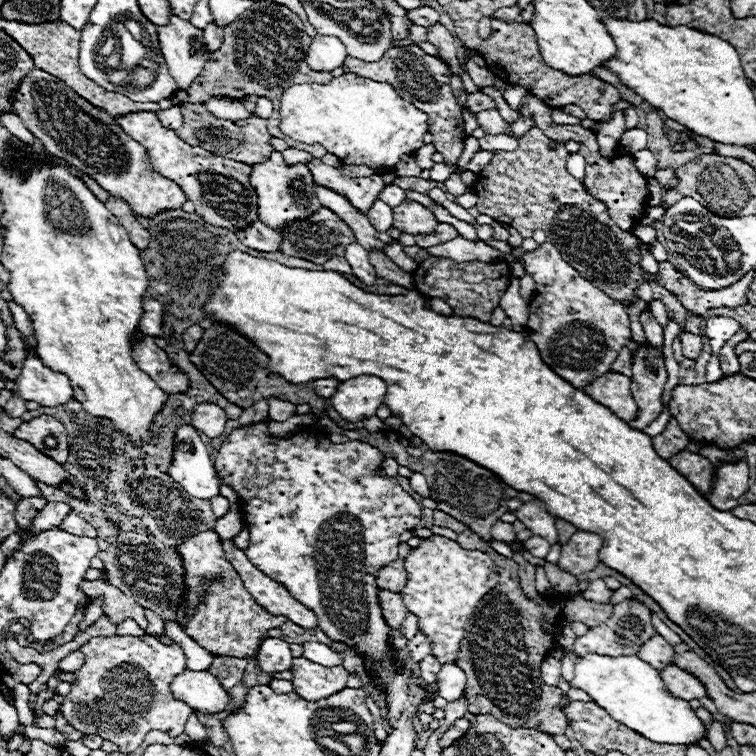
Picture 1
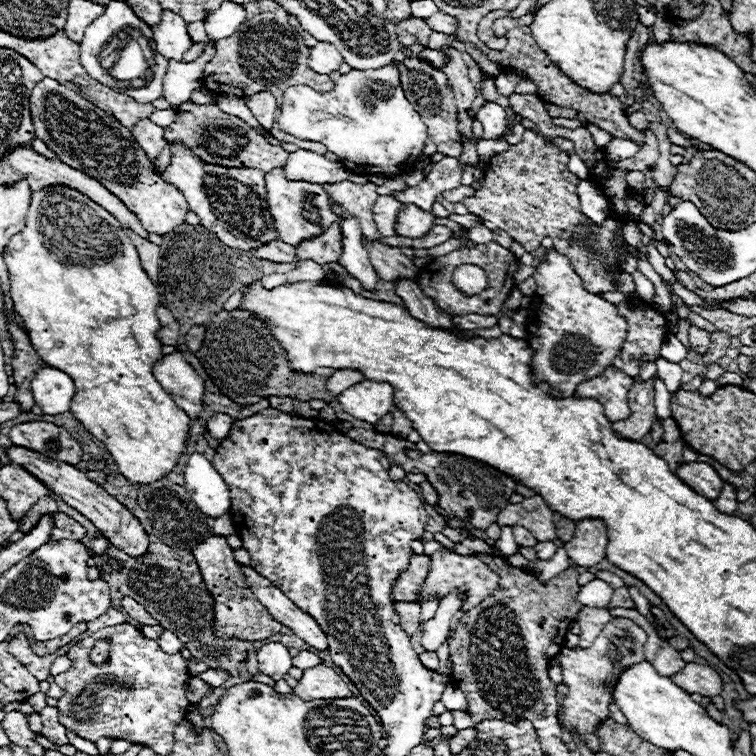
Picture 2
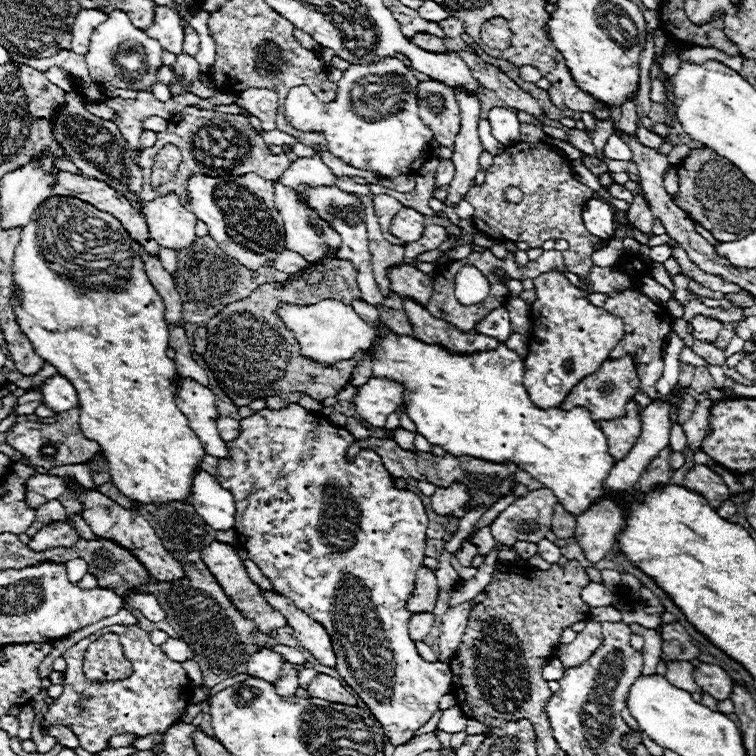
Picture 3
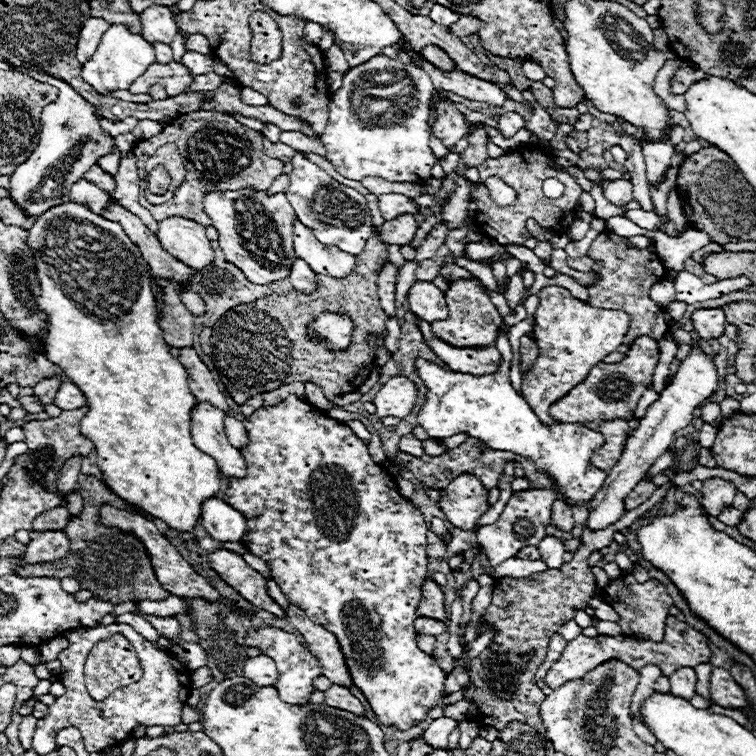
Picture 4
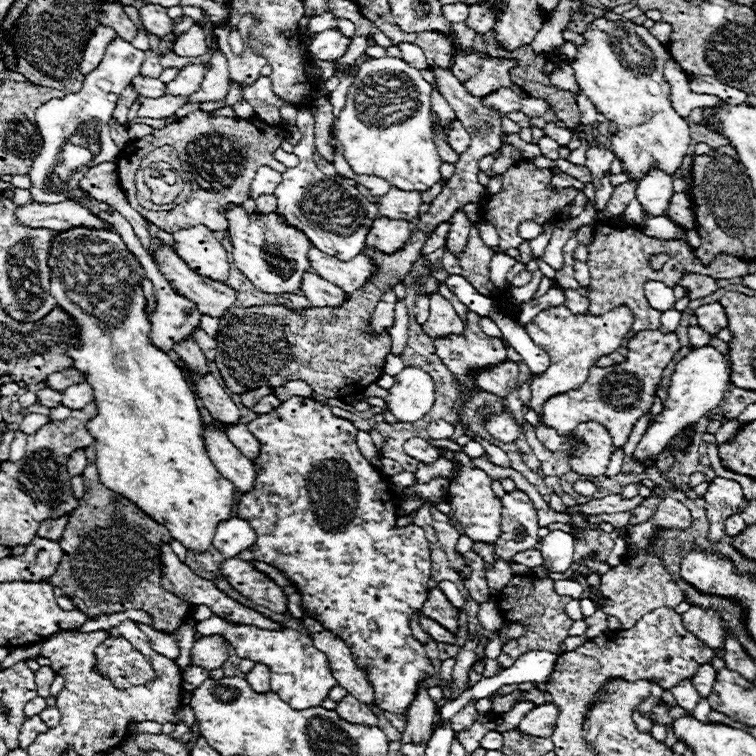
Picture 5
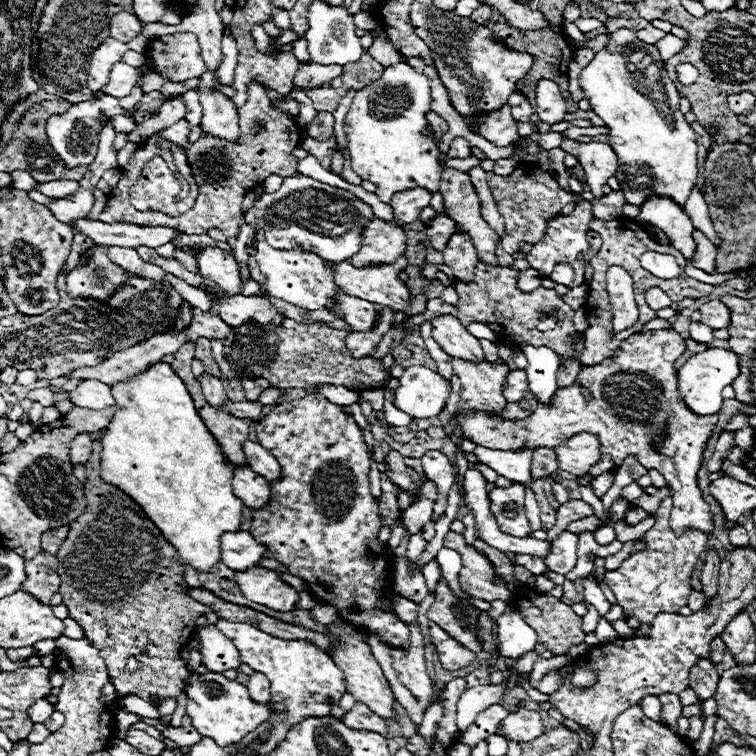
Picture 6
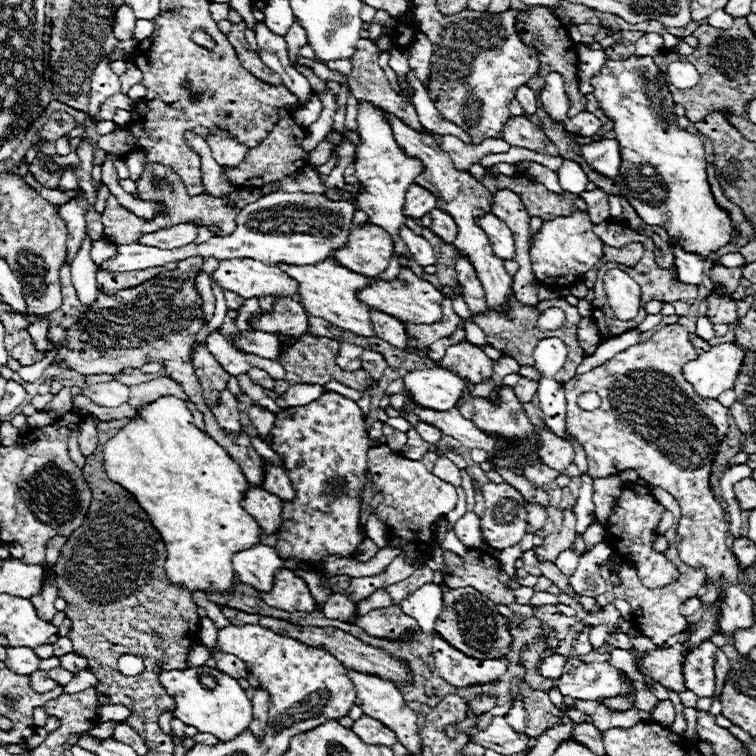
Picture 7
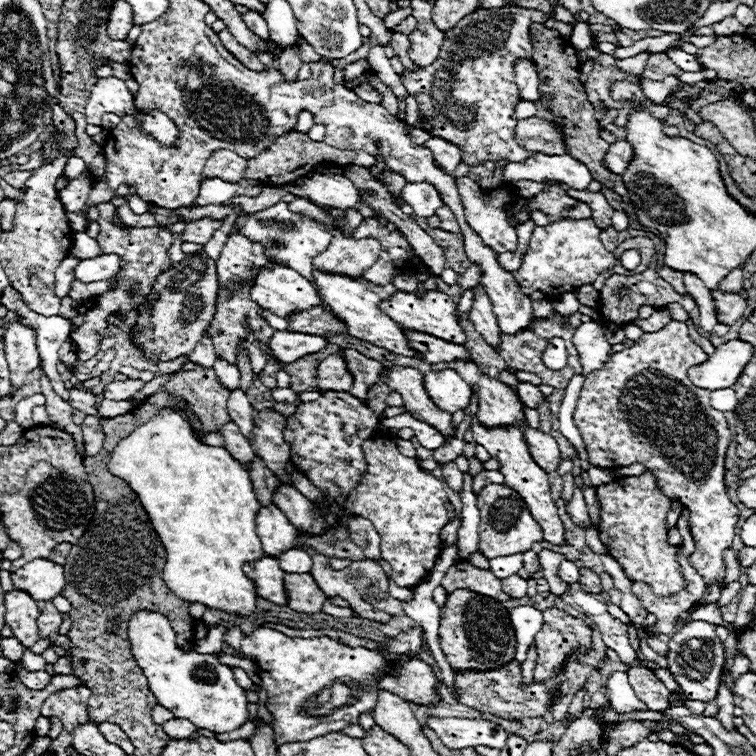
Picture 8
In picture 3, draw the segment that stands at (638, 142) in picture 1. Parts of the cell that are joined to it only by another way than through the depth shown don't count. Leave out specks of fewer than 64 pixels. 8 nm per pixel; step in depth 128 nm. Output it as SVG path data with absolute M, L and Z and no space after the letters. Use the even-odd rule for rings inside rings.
M612 134L609 137L604 146L603 153L606 157L614 160L629 161L632 158L632 152L626 146L626 142L620 136L616 136L616 134Z

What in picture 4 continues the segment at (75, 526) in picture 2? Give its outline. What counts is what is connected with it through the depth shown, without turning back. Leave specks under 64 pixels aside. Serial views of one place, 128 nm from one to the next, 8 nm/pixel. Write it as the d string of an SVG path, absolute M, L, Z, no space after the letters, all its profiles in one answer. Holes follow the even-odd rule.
M64 530L30 532L30 542L26 548L26 562L52 562L66 556L70 550L70 540Z

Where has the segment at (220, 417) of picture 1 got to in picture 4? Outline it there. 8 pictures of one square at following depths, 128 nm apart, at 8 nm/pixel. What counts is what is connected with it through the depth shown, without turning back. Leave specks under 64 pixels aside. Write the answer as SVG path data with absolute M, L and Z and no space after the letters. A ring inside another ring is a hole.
M226 416L226 418L224 418L224 432L226 432L228 440L230 440L236 448L246 446L248 434L246 434L244 424L242 424L240 420L236 420L236 418L232 418L232 416Z

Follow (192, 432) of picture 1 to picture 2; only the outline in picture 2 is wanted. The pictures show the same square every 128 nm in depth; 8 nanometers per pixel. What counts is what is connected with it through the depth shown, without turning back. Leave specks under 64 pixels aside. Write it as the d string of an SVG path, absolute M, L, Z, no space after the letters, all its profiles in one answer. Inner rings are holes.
M188 454L184 462L184 486L204 514L216 518L230 510L230 490L204 454Z

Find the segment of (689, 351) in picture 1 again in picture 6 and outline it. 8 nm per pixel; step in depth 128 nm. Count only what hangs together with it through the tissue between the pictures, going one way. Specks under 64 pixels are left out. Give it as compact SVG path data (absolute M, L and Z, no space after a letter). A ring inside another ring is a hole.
M712 300L708 304L700 306L700 314L702 314L702 324L710 326L712 330L716 328L728 328L730 322L730 310L720 302L720 300Z

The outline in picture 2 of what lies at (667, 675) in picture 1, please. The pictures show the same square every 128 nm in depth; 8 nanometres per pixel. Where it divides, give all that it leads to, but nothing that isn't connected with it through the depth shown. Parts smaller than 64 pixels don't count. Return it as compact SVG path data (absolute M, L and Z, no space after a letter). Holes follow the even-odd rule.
M688 662L682 670L670 676L670 680L676 686L682 686L688 694L702 694L702 696L718 696L722 692L722 680L720 676L702 664Z

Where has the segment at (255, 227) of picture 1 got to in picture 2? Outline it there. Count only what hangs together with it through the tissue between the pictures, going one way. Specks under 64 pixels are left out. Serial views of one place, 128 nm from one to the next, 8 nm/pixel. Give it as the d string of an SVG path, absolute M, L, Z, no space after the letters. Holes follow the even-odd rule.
M274 240L274 242L266 242L260 248L252 248L250 250L256 258L266 258L272 262L292 262L296 260L294 254L294 246L282 242L282 240Z

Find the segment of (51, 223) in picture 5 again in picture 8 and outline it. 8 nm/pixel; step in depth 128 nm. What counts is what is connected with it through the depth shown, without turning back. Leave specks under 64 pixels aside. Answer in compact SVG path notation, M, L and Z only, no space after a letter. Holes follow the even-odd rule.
M202 218L202 220L196 220L192 224L186 224L186 230L182 232L182 240L184 242L196 242L196 244L206 244L214 230L220 228L222 222L220 220L210 220L210 218Z

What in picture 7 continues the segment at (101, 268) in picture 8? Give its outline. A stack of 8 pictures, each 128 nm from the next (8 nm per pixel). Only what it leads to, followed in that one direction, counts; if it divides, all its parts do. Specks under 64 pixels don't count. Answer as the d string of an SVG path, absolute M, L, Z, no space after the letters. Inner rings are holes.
M274 192L260 196L256 202L244 206L236 218L236 230L230 236L214 236L202 244L186 244L174 250L150 248L140 244L118 246L118 256L100 264L108 270L144 270L150 266L164 266L168 262L180 262L190 256L202 258L254 258L266 264L286 262L286 264L318 264L330 256L330 252L346 246L348 236L354 228L354 204L334 202L324 194L306 194L306 192Z

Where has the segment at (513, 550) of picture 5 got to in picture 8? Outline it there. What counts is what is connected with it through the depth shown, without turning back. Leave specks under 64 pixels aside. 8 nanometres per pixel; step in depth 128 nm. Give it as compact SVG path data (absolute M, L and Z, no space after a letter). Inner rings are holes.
M488 484L480 490L476 506L480 510L480 528L478 528L480 550L478 552L484 554L486 558L526 552L532 548L534 542L542 542L542 528L526 510L526 504L522 502L516 490L504 484Z

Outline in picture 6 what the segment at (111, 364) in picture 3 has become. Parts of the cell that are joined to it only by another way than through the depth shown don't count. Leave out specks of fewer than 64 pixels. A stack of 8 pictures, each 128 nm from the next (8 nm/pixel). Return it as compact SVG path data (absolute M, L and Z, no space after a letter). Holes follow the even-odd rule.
M96 244L84 256L88 258L88 264L76 266L66 274L66 292L70 296L92 298L100 306L106 306L104 300L108 300L116 288L126 284L130 280L130 274L126 272L126 268L114 264L108 258L108 246ZM150 364L144 372L110 384L110 392L116 412L102 436L100 478L120 488L142 506L146 516L176 548L180 564L190 564L196 570L210 570L220 560L220 536L226 530L242 530L246 522L246 506L230 490L230 468L224 462L218 442L206 430L194 408L194 400L170 364Z

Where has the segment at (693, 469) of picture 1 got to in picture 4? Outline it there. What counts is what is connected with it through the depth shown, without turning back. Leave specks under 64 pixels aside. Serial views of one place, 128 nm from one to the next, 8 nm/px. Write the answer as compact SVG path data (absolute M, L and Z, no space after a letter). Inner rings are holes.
M708 478L702 484L702 506L710 516L718 516L726 506L732 506L736 496L736 486L722 478Z

